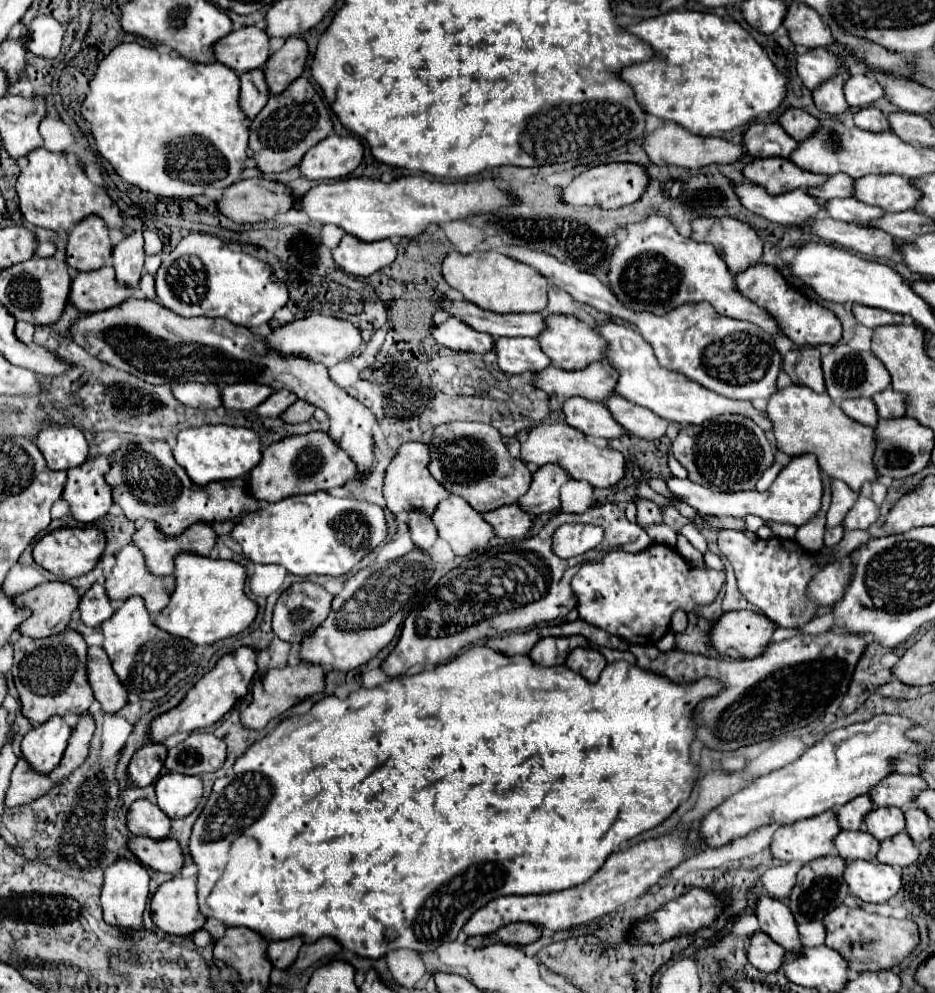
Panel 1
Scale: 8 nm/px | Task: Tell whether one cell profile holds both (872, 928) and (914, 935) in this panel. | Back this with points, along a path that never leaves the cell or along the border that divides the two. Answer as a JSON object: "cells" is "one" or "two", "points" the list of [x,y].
{"cells":"one","points":[[891,939]]}

